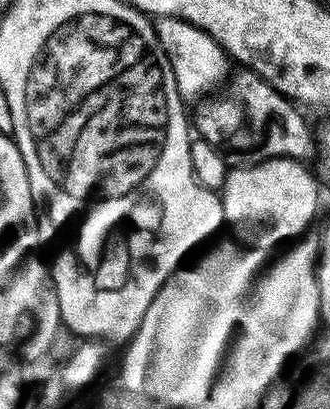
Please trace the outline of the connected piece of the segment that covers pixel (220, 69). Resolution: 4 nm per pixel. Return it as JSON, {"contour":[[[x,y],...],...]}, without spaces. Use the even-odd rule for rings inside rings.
{"contour":[[[171,16],[157,17],[153,26],[160,46],[168,54],[168,62],[172,66],[172,74],[183,101],[197,102],[223,87],[232,64],[225,50],[211,36],[204,34],[204,30]]]}

